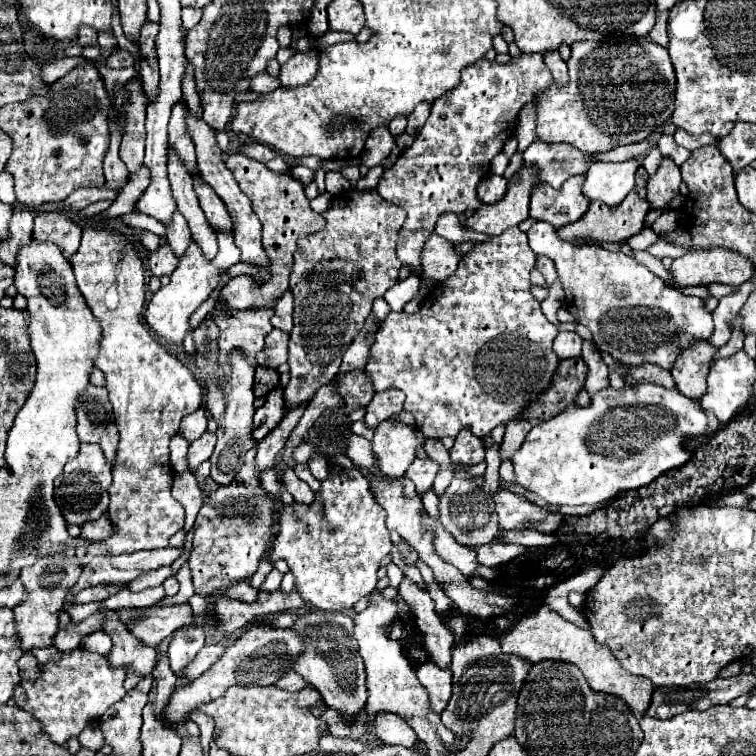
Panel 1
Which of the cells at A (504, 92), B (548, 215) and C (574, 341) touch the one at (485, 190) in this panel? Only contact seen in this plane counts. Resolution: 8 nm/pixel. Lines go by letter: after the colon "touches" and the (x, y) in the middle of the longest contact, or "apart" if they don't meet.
A: touches (477, 186)
B: apart
C: apart

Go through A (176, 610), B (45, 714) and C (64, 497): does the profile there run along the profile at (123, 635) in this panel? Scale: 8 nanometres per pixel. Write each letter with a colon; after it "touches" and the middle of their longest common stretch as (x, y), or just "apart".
A: touches (132, 633)
B: touches (116, 666)
C: apart

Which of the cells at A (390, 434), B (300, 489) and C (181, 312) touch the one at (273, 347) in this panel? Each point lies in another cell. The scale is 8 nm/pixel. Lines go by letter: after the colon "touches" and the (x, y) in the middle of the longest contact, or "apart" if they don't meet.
A: apart
B: apart
C: apart

